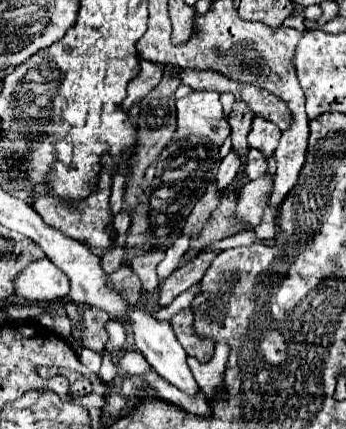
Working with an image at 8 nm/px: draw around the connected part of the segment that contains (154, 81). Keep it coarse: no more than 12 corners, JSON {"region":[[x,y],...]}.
{"region":[[142,61],[142,71],[128,85],[122,107],[148,95],[162,79],[162,67]]}

